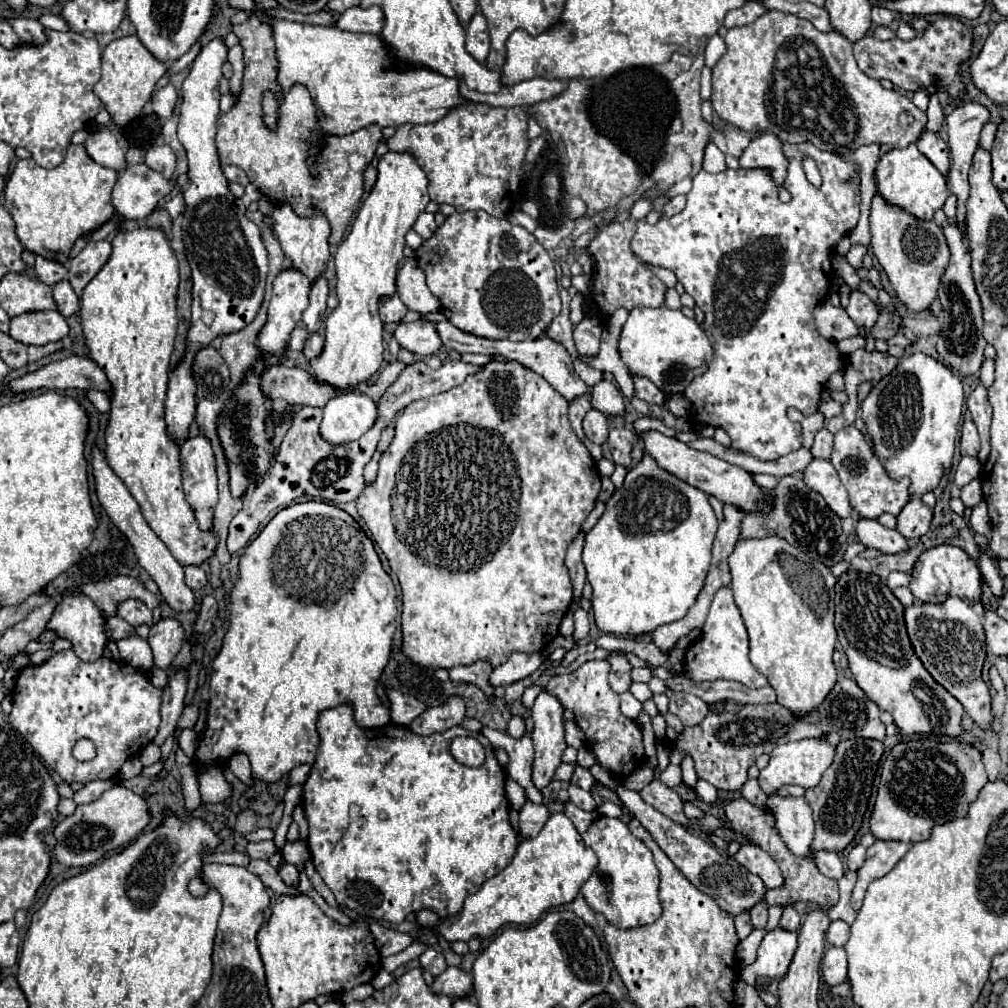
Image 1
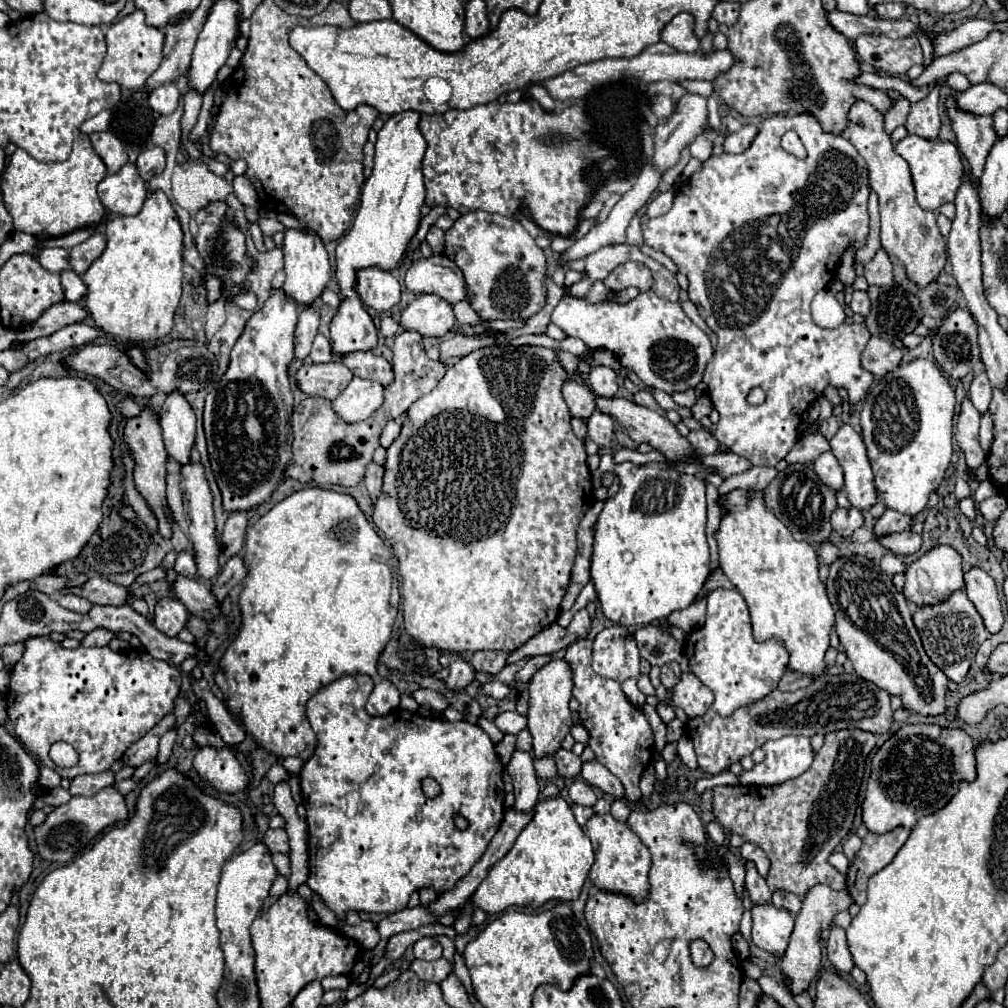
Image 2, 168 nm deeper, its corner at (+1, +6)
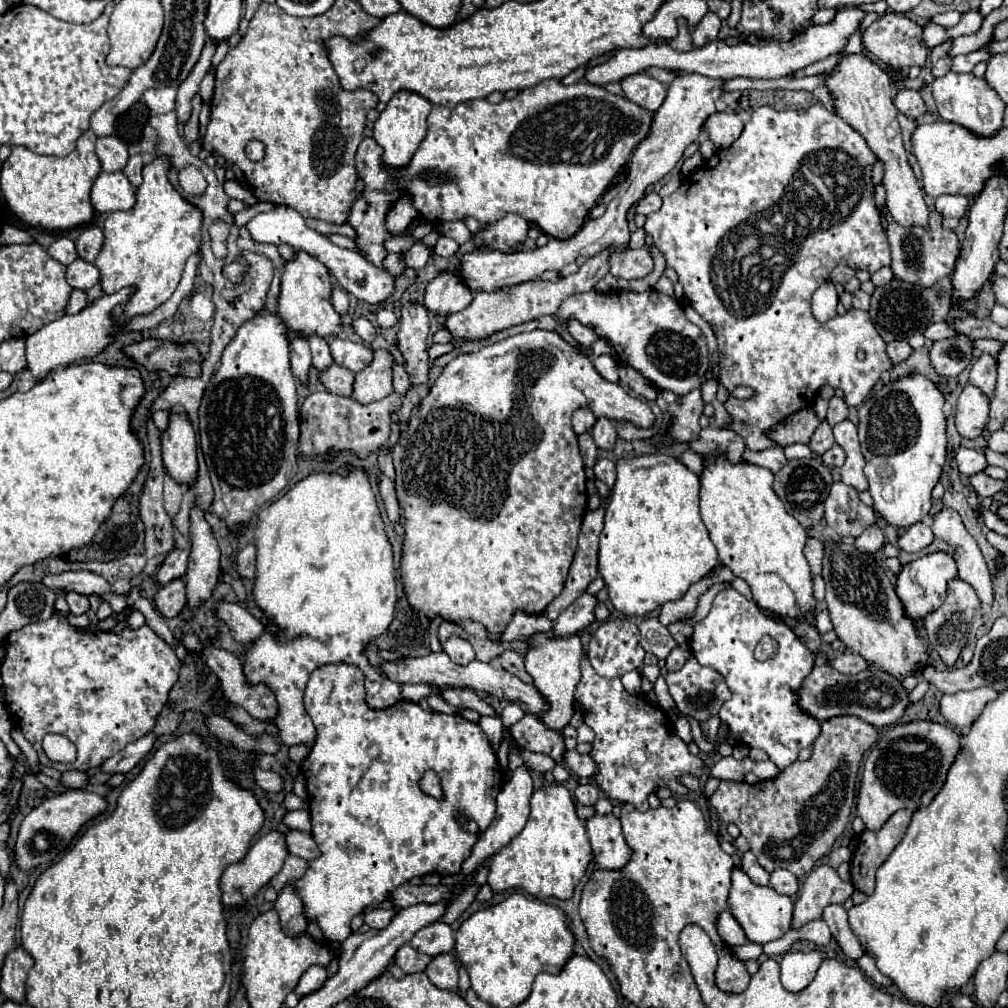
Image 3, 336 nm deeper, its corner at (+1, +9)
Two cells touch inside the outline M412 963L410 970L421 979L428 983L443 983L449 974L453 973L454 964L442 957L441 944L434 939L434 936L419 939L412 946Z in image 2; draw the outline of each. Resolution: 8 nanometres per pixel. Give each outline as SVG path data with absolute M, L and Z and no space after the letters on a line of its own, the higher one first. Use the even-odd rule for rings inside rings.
M434 936L424 937L416 941L410 950L411 952L415 953L412 954L413 958L423 961L436 961L442 956L441 944L434 939Z
M440 957L436 961L423 961L416 958L412 959L410 970L421 979L428 983L443 983L449 974L453 973L454 964L449 962L445 957Z

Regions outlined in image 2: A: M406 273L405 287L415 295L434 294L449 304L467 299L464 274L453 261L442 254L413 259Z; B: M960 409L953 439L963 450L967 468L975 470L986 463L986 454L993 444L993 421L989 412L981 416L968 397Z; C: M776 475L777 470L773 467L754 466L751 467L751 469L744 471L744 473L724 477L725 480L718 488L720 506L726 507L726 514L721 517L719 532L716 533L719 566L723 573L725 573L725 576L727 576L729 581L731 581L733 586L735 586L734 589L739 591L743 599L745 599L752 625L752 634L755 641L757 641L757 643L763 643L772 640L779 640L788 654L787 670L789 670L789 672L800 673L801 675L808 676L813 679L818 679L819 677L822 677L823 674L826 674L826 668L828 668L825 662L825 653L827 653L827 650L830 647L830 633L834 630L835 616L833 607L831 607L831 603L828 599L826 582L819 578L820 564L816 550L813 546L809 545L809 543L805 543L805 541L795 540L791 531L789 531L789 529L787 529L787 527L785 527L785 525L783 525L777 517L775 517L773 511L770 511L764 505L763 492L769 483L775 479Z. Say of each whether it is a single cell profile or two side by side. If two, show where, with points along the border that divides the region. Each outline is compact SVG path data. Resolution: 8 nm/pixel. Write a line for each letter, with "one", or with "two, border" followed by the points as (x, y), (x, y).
A: one
B: two, border (982, 416), (979, 420), (978, 437), (980, 446), (985, 454)
C: two, border (762, 492), (734, 489), (720, 498)

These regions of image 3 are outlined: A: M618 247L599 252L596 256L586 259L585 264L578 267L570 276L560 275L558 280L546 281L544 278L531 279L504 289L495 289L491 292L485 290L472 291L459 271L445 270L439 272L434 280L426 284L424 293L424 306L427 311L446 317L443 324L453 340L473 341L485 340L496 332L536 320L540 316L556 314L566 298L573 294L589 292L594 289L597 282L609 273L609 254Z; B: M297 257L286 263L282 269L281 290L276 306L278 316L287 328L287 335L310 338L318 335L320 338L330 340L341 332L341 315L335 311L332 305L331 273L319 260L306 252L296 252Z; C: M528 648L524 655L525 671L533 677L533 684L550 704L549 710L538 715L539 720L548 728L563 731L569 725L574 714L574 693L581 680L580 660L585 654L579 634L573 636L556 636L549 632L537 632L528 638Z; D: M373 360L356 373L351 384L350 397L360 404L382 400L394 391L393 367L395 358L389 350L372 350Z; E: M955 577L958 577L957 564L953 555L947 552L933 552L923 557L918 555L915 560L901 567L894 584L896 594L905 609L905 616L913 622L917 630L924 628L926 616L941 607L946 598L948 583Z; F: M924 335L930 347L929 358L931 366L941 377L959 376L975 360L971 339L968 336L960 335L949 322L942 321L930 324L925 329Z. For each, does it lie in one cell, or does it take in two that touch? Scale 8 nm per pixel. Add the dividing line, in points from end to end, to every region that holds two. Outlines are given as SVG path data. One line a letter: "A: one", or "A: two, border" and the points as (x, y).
A: two, border (474, 291), (472, 299), (463, 309), (450, 313), (446, 317)
B: one
C: one
D: one
E: one
F: two, border (959, 335), (954, 338), (938, 339), (929, 344)

